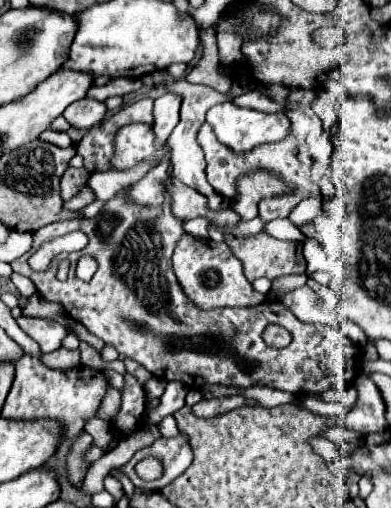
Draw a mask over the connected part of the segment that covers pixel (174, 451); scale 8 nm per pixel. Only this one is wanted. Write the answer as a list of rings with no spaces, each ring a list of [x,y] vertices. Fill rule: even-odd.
[[[159,437],[159,439],[155,439],[153,445],[139,449],[123,467],[119,467],[119,471],[125,473],[133,481],[135,487],[149,489],[149,491],[159,491],[165,485],[169,485],[173,479],[183,475],[183,471],[187,471],[189,465],[191,465],[191,449],[189,449],[185,437],[173,437],[173,439]],[[147,455],[157,455],[163,461],[163,467],[165,467],[163,477],[157,479],[157,481],[151,481],[151,483],[139,479],[135,469],[133,469],[135,463],[141,461],[143,457],[147,457]]]

